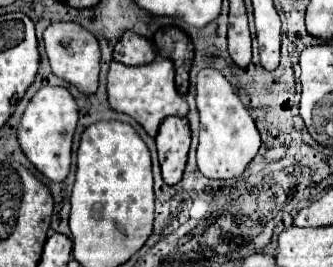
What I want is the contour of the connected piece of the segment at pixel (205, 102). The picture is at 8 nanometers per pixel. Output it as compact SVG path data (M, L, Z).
M203 69L197 75L197 109L201 115L201 133L197 147L199 171L209 179L239 177L261 147L261 137L253 117L233 91L231 83L217 69Z

